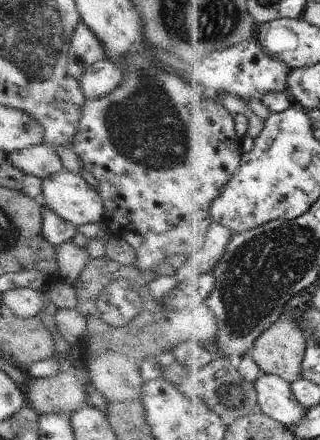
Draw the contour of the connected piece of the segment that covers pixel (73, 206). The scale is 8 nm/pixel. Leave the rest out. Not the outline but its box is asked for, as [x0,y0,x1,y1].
[41,169,103,227]

